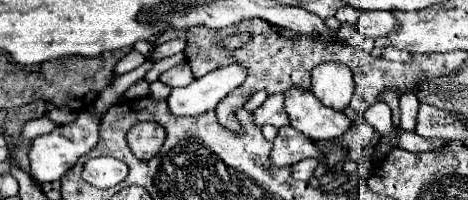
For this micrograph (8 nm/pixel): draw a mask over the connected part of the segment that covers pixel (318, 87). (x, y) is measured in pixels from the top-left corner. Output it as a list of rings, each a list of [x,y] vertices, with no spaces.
[[[325,62],[311,72],[311,92],[329,108],[343,110],[351,102],[353,74],[339,62]]]

